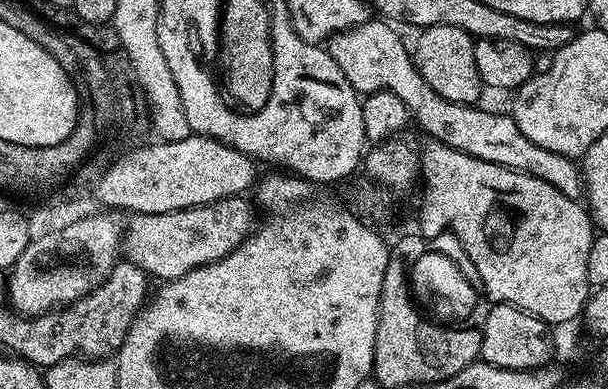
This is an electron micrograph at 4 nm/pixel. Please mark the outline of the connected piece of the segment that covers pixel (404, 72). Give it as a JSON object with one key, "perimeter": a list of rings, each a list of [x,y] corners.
{"perimeter":[[[368,19],[352,29],[335,34],[326,42],[327,54],[341,67],[345,79],[355,88],[356,93],[392,93],[405,103],[408,114],[439,145],[448,145],[462,153],[485,159],[485,163],[497,163],[501,167],[516,169],[518,173],[528,173],[537,179],[545,179],[561,195],[582,202],[585,197],[583,170],[578,160],[545,151],[537,147],[533,139],[527,139],[517,127],[510,112],[494,113],[491,109],[479,109],[475,105],[453,103],[441,99],[429,83],[420,75],[415,66],[412,50],[399,38],[394,24],[383,19]]]}

